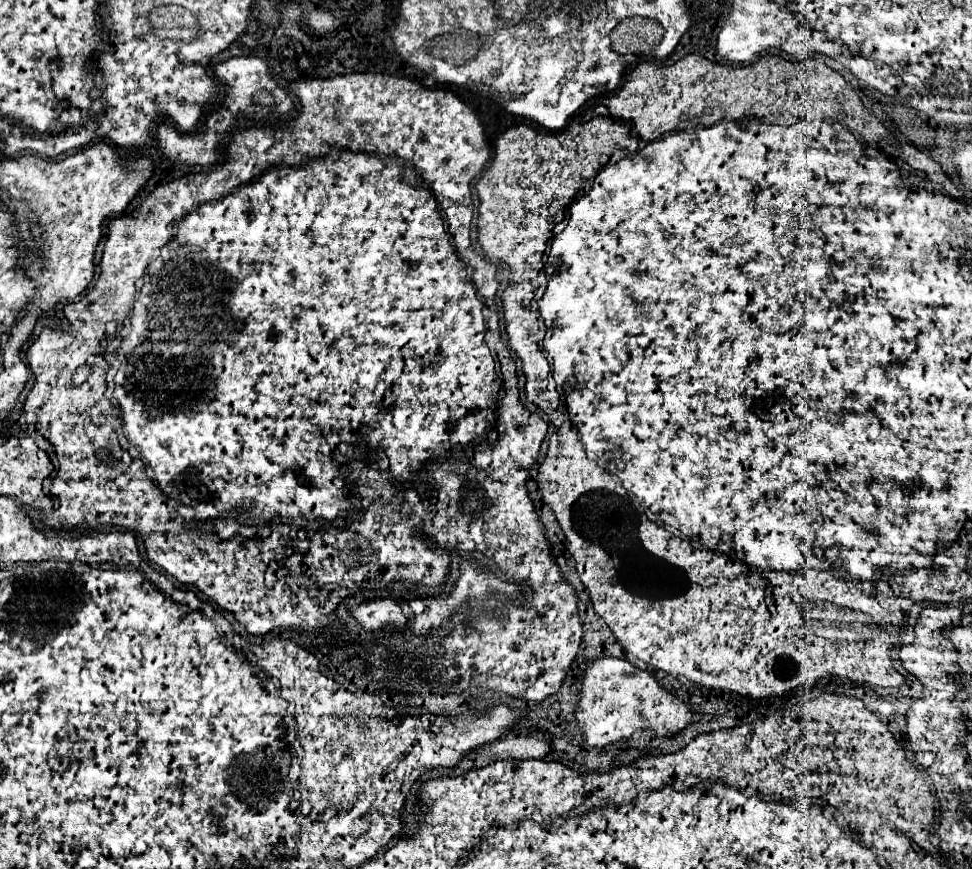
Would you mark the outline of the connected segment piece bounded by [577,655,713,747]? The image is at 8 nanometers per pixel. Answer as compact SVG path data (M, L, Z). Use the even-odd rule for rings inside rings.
M599 657L583 673L583 689L577 707L577 723L585 741L593 747L603 747L611 741L627 739L631 733L651 727L659 737L681 731L691 721L709 721L712 715L689 711L687 705L657 685L655 677L633 667L625 659Z

